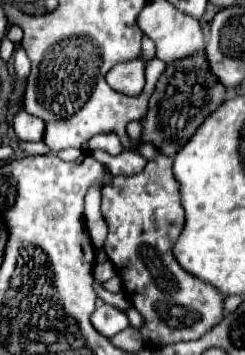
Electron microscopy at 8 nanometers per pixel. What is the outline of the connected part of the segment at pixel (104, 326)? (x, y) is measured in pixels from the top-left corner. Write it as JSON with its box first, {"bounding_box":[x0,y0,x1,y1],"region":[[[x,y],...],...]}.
{"bounding_box":[92,304,128,338],"region":[[[108,304],[96,308],[94,314],[92,314],[92,324],[94,324],[94,328],[96,328],[100,334],[104,334],[106,338],[110,338],[110,336],[114,336],[116,332],[120,332],[120,330],[125,327],[125,322],[128,322],[128,316],[126,316],[122,310],[118,310],[118,308],[114,308],[114,306],[108,306]]]}

